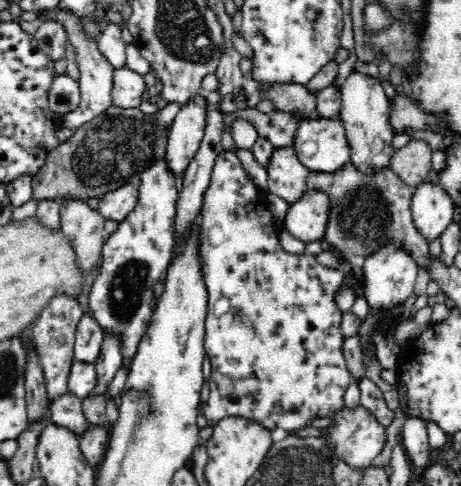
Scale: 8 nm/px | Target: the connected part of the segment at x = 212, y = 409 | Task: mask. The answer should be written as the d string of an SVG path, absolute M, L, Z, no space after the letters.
M222 151L218 154L212 168L210 182L204 190L202 198L202 208L200 212L200 246L198 251L201 256L200 273L202 273L202 283L206 285L208 293L208 312L204 320L204 350L208 354L211 362L211 374L208 378L210 392L208 400L203 404L200 414L205 416L209 426L218 424L226 417L242 417L254 421L264 428L283 428L287 432L302 430L308 426L308 422L316 416L326 416L332 414L334 410L340 410L344 406L344 394L346 388L358 379L354 378L347 367L346 359L342 354L342 338L340 330L343 310L336 305L334 296L344 284L344 273L341 270L332 270L320 266L316 258L311 253L306 252L304 256L296 256L287 253L282 249L278 236L276 236L275 220L262 220L262 211L267 207L266 198L262 197L257 185L244 171L240 159L230 151Z

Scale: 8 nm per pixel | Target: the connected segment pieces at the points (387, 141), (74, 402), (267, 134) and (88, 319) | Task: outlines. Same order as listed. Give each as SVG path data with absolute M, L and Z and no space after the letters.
M352 71L339 88L341 89L341 110L339 114L342 117L343 126L346 130L347 139L351 148L350 163L360 172L374 172L374 170L386 168L390 164L392 154L394 154L394 149L390 147L394 133L392 133L389 120L388 97L384 93L382 83L374 76Z
M70 392L57 396L49 406L51 422L64 426L77 435L82 434L90 426L84 416L82 404L83 399Z
M245 108L236 112L236 119L252 123L259 136L267 138L275 148L293 146L299 123L288 114L268 110L267 108Z
M85 314L78 323L74 343L74 360L95 364L101 351L104 329L90 314Z

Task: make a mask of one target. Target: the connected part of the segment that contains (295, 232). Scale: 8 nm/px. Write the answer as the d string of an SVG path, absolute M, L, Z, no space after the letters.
M305 191L300 200L289 205L281 229L304 244L321 241L331 213L328 194Z

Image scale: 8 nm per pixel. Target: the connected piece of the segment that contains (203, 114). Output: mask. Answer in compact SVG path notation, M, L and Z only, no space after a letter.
M203 92L192 96L180 107L172 128L169 129L165 152L165 160L174 174L183 174L194 158L208 122L208 107Z

